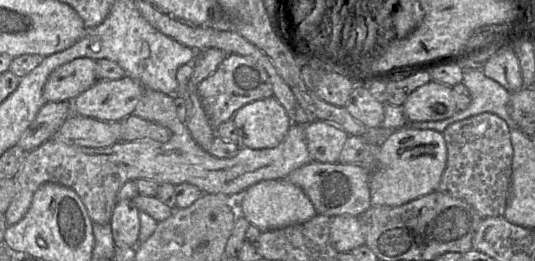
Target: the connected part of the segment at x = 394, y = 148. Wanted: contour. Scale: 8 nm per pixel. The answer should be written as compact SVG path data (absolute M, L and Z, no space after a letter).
M399 128L377 147L376 165L369 175L371 206L401 206L438 189L446 168L444 135L430 129Z

